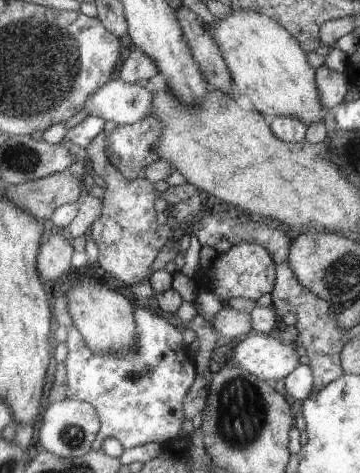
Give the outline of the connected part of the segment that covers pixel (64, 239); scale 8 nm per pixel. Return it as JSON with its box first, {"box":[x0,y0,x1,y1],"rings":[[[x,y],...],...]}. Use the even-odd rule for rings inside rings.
{"box":[38,232,74,281],"rings":[[[65,232],[51,235],[41,246],[38,270],[43,281],[56,281],[61,275],[72,275],[74,247]]]}

